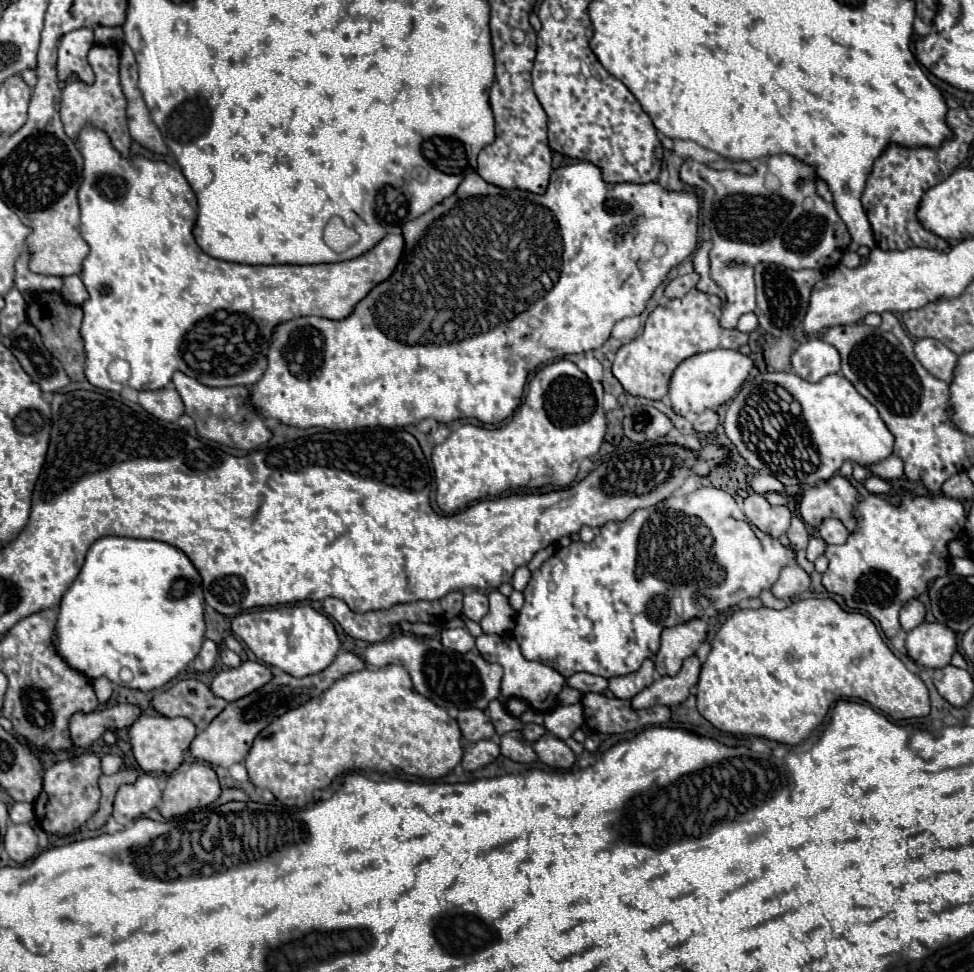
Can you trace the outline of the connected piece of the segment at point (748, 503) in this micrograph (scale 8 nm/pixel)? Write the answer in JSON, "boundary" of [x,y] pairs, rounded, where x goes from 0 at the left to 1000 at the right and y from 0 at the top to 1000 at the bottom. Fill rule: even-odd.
{"boundary":[[[777,507],[769,509],[763,515],[763,526],[765,526],[769,538],[773,538],[777,544],[792,550],[794,555],[800,555],[810,544],[812,526],[808,522],[790,520],[783,509],[777,509]]]}

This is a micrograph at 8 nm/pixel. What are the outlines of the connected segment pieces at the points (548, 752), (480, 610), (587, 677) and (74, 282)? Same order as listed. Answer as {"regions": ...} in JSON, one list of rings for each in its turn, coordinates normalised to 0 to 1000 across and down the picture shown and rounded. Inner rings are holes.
{"regions":[[[[560,754],[551,764],[549,764],[549,775],[553,777],[553,781],[564,787],[564,789],[572,789],[572,791],[588,791],[590,787],[590,775],[586,773],[586,769],[568,758],[566,754]]],[[[482,608],[475,616],[475,633],[486,637],[488,641],[492,641],[498,631],[502,629],[502,618],[500,618],[500,612],[494,610],[494,608]]],[[[590,692],[582,699],[582,705],[594,709],[597,713],[621,713],[625,709],[625,701],[621,697],[613,697],[607,692]]],[[[71,283],[71,285],[65,287],[63,303],[73,314],[85,314],[91,308],[91,301],[89,301],[89,297],[87,297],[81,283]]]]}

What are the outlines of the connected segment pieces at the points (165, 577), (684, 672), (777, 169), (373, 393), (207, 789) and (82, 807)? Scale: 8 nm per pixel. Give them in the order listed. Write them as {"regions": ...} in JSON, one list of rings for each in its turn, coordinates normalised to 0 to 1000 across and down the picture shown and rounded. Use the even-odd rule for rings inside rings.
{"regions":[[[[104,552],[93,561],[79,596],[75,598],[75,602],[69,606],[69,610],[63,616],[59,643],[56,643],[56,651],[54,651],[54,664],[71,686],[79,688],[81,692],[85,692],[91,699],[110,697],[114,703],[120,703],[120,705],[132,707],[132,709],[143,709],[143,711],[165,709],[169,703],[174,703],[178,697],[182,697],[198,680],[198,676],[202,676],[208,657],[210,657],[208,608],[206,608],[206,594],[202,592],[202,585],[198,583],[198,579],[192,575],[192,571],[188,567],[184,567],[178,561],[171,561],[165,557],[153,557],[153,555],[132,555],[132,552]]],[[[716,674],[703,678],[701,688],[693,697],[677,697],[672,703],[664,709],[660,709],[656,715],[650,717],[648,725],[650,729],[662,729],[668,725],[697,725],[707,717],[707,711],[711,705],[716,705],[716,697],[720,690],[720,680]]],[[[794,159],[794,162],[781,164],[775,180],[759,180],[755,176],[734,176],[734,174],[728,174],[724,168],[703,166],[699,170],[697,182],[705,190],[722,197],[722,229],[728,234],[730,248],[732,248],[732,256],[728,260],[730,285],[728,285],[728,269],[726,269],[726,248],[722,248],[720,254],[716,256],[716,260],[711,262],[711,275],[720,285],[716,291],[718,299],[734,301],[740,308],[746,306],[746,310],[742,314],[742,324],[740,324],[740,334],[746,338],[757,336],[757,330],[761,324],[775,320],[773,281],[775,281],[777,269],[794,269],[796,273],[802,273],[808,277],[849,279],[849,277],[855,277],[857,273],[861,273],[868,254],[874,250],[874,242],[872,242],[868,229],[863,227],[863,223],[859,221],[855,209],[849,209],[845,203],[839,201],[835,172],[822,168],[820,164],[816,164],[812,159]],[[820,182],[826,184],[822,194],[818,190]],[[748,269],[755,269],[757,275],[746,275]]],[[[603,166],[570,174],[560,201],[549,201],[533,194],[518,197],[514,192],[500,188],[490,178],[482,178],[463,203],[449,209],[443,217],[434,219],[432,223],[418,227],[414,231],[416,260],[406,281],[397,289],[389,291],[364,316],[360,326],[352,330],[340,330],[330,326],[307,326],[307,328],[289,332],[282,338],[278,357],[274,363],[274,371],[276,371],[274,382],[268,388],[268,392],[264,392],[258,398],[258,413],[268,427],[282,429],[293,437],[311,439],[311,441],[334,439],[341,443],[352,443],[387,439],[387,437],[418,439],[418,437],[428,437],[438,429],[451,435],[463,435],[475,429],[486,429],[486,431],[492,431],[494,435],[504,435],[504,437],[514,435],[521,429],[525,429],[527,423],[531,421],[543,382],[549,382],[555,373],[562,373],[580,365],[615,359],[625,349],[627,338],[636,328],[660,322],[672,295],[683,287],[687,277],[699,271],[701,266],[705,266],[714,258],[716,229],[718,229],[718,209],[714,199],[685,197],[685,194],[679,194],[677,188],[625,190],[617,184],[617,174]]],[[[196,785],[174,797],[167,812],[167,841],[190,838],[196,832],[213,830],[227,818],[223,795],[213,785]]],[[[93,775],[59,783],[54,789],[50,789],[44,797],[42,818],[34,826],[38,847],[54,859],[71,859],[73,855],[81,853],[102,830],[100,801],[104,795],[104,781]]]]}

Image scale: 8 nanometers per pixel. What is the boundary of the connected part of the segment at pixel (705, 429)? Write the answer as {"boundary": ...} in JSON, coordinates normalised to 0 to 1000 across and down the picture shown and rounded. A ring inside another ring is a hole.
{"boundary":[[[726,421],[726,423],[722,423],[720,427],[714,429],[711,441],[714,441],[716,445],[730,445],[730,443],[736,439],[736,435],[738,435],[738,427],[736,427],[734,423]]]}

